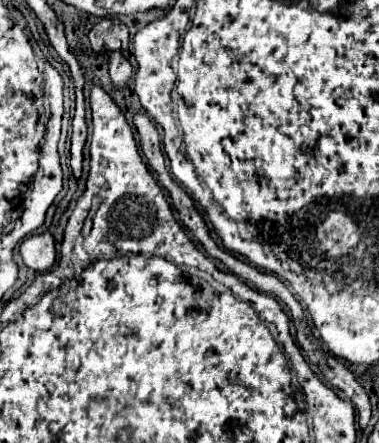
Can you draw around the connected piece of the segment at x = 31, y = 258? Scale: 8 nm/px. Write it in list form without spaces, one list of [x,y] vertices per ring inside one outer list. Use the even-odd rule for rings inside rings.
[[[48,231],[42,235],[28,237],[20,247],[20,255],[22,255],[26,267],[32,271],[44,273],[44,271],[52,269],[52,265],[56,261],[54,237]]]

